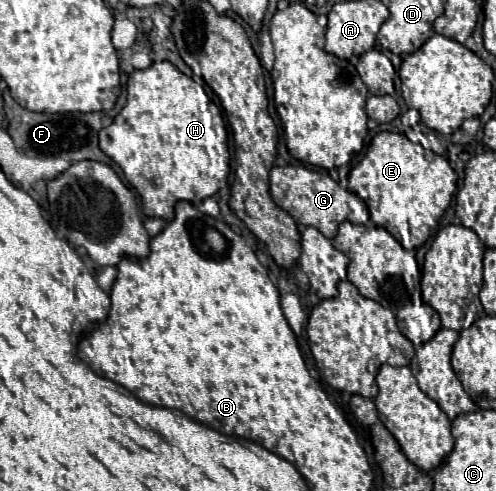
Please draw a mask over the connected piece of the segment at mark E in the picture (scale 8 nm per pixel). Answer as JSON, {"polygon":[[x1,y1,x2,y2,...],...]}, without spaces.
{"polygon":[[379,132,371,140,363,160,355,168,351,168,349,190,355,192,359,198,363,198,363,202,367,204,367,208,369,208,367,226,371,224,371,226,385,228,387,232,391,232,395,236,395,240,399,240,403,244,405,250,413,250,413,248,423,246,429,240,429,236,437,230,439,218,443,216,443,212,451,204,453,194,457,190,457,174,453,172,453,168,449,166,445,156,439,156,430,150,429,156,427,156,427,152,421,144,411,142,403,134]]}

